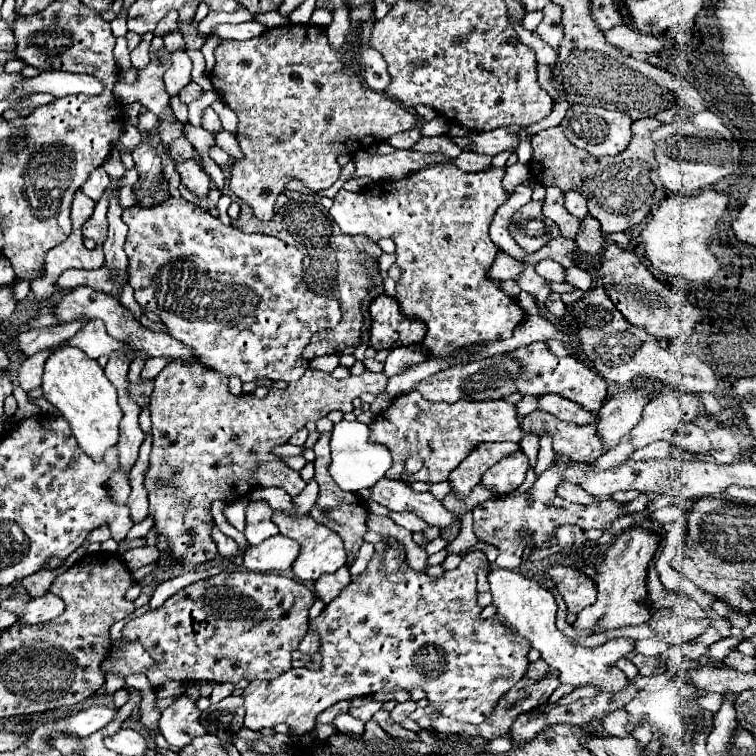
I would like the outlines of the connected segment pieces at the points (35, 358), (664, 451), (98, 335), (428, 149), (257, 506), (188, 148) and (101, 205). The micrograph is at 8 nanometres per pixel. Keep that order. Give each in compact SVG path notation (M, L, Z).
M53 346L49 350L39 350L35 352L33 356L29 356L21 368L19 368L19 386L25 390L25 392L31 392L35 390L37 386L41 386L41 376L43 376L43 364L45 364L45 358L49 358L49 354L53 354L53 350L59 350L59 346Z
M659 440L659 442L653 442L653 444L649 444L649 446L641 448L641 450L635 450L635 452L629 456L629 460L651 460L651 458L667 458L667 456L671 456L671 450L673 450L673 444Z
M91 320L87 322L75 338L67 340L63 346L77 346L81 348L89 358L99 358L103 354L113 354L113 352L119 352L123 350L123 344L121 342L115 342L113 338L109 338L109 334L105 332L105 326L103 322L99 320Z
M433 136L433 138L421 138L411 150L415 152L423 152L423 154L435 154L435 152L441 152L445 154L447 158L457 158L463 150L453 144L447 136Z
M265 500L249 502L247 506L247 528L245 528L245 538L249 544L259 544L269 536L279 534L279 528L271 520L273 510Z
M177 138L173 142L169 142L169 154L175 162L185 162L195 158L195 148L191 146L191 142L187 138Z
M113 182L107 186L105 194L99 198L93 216L83 224L83 236L95 240L97 244L103 244L107 238L107 214L105 210L109 208L109 194L113 194Z

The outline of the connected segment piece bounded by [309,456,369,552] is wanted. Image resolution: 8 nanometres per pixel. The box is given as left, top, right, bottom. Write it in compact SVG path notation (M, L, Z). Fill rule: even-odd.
M319 456L319 458L315 458L313 466L315 466L315 482L319 484L319 498L317 498L315 506L311 508L309 516L311 516L315 522L319 522L319 524L331 528L333 532L337 532L337 534L343 538L347 552L359 552L359 546L363 544L363 534L367 532L365 518L367 518L369 512L367 512L367 508L365 508L365 502L363 502L359 496L355 496L353 492L343 492L343 490L333 482L333 478L329 476L329 470L327 470L329 458L321 458L321 456Z

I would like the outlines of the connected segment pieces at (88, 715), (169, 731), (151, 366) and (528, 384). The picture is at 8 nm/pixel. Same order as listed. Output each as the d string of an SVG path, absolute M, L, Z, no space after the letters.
M89 706L85 710L79 710L77 714L49 720L47 728L53 732L63 732L63 734L73 734L83 738L105 728L115 718L117 718L117 710L111 710L107 706Z
M179 696L173 706L163 710L159 730L165 740L175 748L183 748L193 738L203 736L207 732L199 722L199 710L195 700L189 700L187 696Z
M149 358L141 370L141 376L145 376L145 380L153 380L161 372L161 368L167 364L169 364L169 360L165 360L165 358Z
M531 342L527 346L521 346L513 352L505 352L507 356L511 358L517 358L519 360L519 374L517 374L517 380L515 380L515 386L517 386L517 392L521 394L559 394L571 402L577 402L579 406L583 406L585 410L589 412L597 412L605 400L605 394L607 394L607 386L605 386L605 380L595 372L591 370L589 366L585 366L581 360L577 360L575 356L563 356L563 358L557 358L547 346L545 342Z

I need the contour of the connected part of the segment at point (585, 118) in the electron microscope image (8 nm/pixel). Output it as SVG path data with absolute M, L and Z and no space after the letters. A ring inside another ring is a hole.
M569 106L563 122L559 124L565 130L567 140L577 146L587 150L593 156L613 156L619 154L627 148L631 140L631 118L621 112L607 112L605 108L595 108L595 106Z

